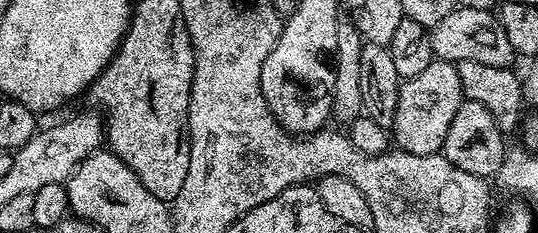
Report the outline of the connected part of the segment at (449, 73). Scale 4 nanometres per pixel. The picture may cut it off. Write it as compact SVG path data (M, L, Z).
M436 60L428 64L420 76L405 79L398 88L392 127L392 138L397 149L407 150L416 156L439 153L444 144L444 136L448 136L448 128L463 100L460 72L453 62Z

